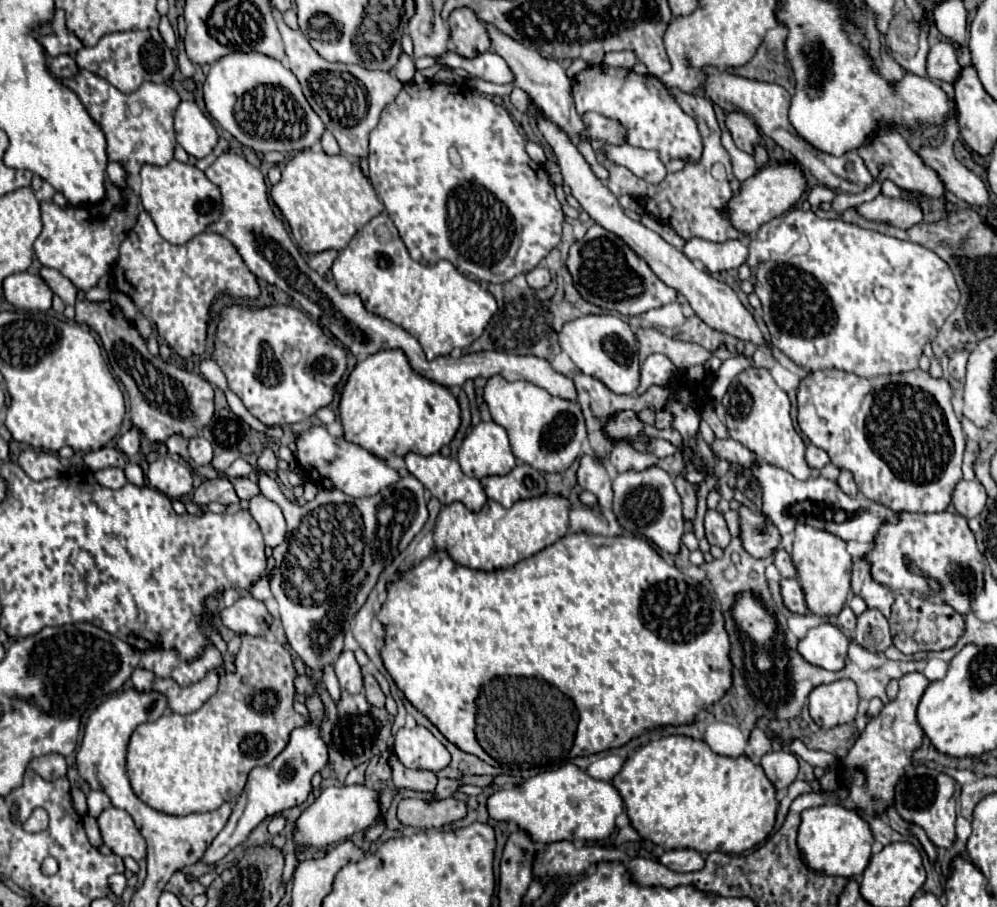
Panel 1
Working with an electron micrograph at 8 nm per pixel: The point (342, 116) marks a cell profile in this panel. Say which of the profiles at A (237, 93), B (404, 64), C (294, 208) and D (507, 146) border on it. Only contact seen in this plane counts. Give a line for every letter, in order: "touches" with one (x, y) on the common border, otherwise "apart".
A: touches (305, 96)
B: touches (397, 77)
C: touches (348, 157)
D: touches (384, 107)

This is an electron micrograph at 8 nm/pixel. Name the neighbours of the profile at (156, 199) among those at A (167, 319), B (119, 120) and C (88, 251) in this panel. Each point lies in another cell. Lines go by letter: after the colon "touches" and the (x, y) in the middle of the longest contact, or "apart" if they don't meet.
A: touches (161, 235)
B: touches (152, 164)
C: touches (138, 200)

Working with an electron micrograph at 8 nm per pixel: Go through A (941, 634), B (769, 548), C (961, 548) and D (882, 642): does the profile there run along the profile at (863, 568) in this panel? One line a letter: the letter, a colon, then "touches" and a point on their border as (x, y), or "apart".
A: touches (891, 604)
B: apart
C: touches (873, 577)
D: touches (879, 611)

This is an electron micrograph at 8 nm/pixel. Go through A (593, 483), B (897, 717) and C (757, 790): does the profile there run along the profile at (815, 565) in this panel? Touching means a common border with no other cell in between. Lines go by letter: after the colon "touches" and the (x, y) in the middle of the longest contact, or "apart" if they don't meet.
A: apart
B: apart
C: apart

